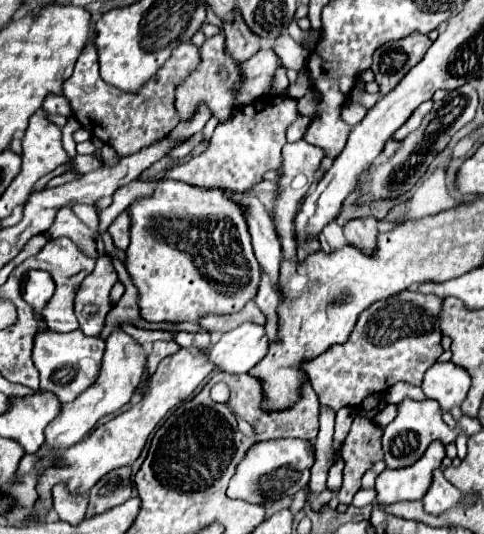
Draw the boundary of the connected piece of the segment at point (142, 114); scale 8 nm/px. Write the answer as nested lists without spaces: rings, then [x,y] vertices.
[[[88,43],[78,57],[72,77],[64,83],[64,97],[70,101],[74,117],[86,131],[110,145],[118,157],[128,157],[152,145],[160,137],[166,137],[178,125],[180,117],[174,107],[174,89],[198,63],[198,47],[190,43],[178,45],[176,53],[172,53],[172,57],[166,61],[160,73],[156,73],[156,77],[148,81],[148,85],[142,85],[136,93],[124,93],[114,85],[102,81],[98,73],[96,49],[92,43]]]

